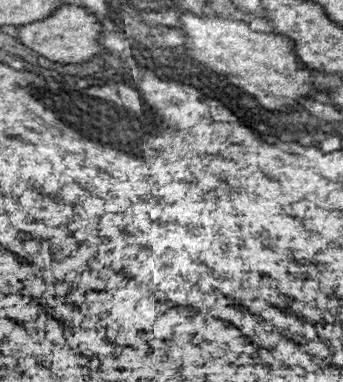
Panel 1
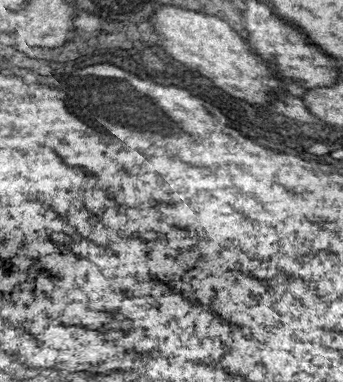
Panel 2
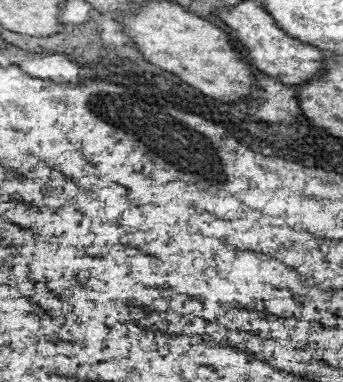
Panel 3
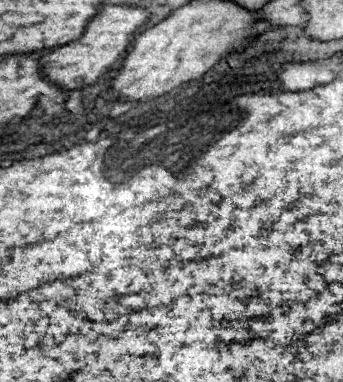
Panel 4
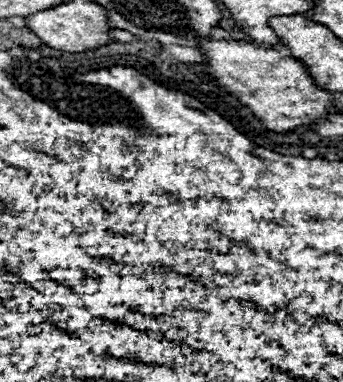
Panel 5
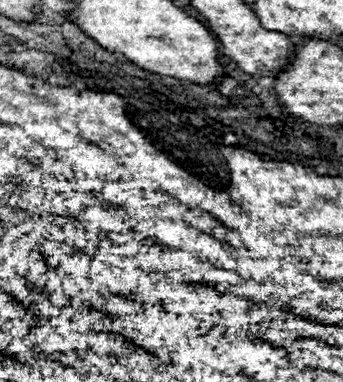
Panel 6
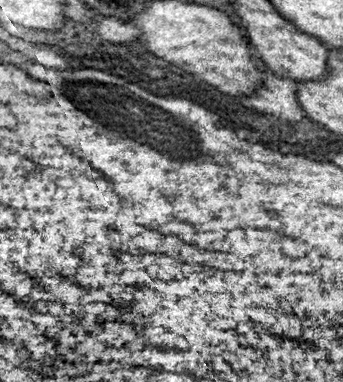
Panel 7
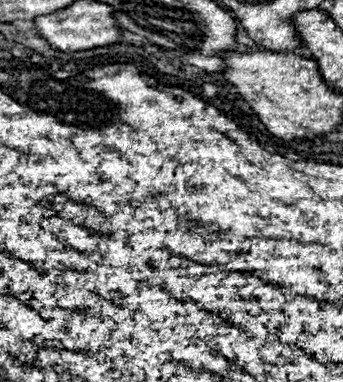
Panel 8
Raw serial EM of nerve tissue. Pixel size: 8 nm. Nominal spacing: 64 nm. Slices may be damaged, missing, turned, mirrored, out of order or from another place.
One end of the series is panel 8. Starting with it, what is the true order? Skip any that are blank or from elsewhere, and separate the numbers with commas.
8, 5, 1, 2, 7, 3, 4, 6

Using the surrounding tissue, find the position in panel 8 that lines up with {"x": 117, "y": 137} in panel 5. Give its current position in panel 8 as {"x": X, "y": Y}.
{"x": 115, "y": 144}

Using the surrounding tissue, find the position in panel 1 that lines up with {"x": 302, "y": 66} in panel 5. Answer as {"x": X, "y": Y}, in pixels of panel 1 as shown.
{"x": 299, "y": 46}

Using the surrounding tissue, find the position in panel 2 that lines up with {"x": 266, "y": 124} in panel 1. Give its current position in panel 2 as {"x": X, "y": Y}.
{"x": 258, "y": 128}

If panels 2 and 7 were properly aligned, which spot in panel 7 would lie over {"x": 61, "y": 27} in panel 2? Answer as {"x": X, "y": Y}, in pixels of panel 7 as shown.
{"x": 63, "y": 16}

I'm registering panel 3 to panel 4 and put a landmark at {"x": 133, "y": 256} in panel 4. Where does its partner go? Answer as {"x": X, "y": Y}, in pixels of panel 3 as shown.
{"x": 199, "y": 263}

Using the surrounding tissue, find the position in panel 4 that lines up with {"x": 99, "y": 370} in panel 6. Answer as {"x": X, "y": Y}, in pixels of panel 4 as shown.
{"x": 232, "y": 361}

